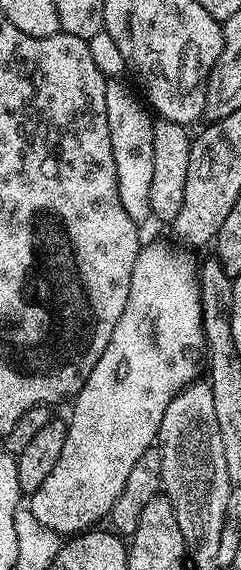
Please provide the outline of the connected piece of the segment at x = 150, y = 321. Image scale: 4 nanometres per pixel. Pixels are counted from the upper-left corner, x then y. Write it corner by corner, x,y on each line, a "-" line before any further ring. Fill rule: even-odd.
164,242
141,245
130,276
126,308
122,316
118,316
118,324
114,324
106,352
98,356
94,372
90,372
86,384
74,395
71,403
76,414
104,414
104,426
100,422
73,421
66,432
66,444
62,447
62,456
58,456
58,464
54,464
42,488
30,496
34,516
54,533
61,536
82,534
111,515
118,496
122,496
122,488
126,488
126,479
130,477
134,464
138,464
145,452
153,449
162,416
166,416
166,404
170,404
172,397
197,377
196,369
202,366
205,353
197,269
197,263
192,263
190,255
175,254

